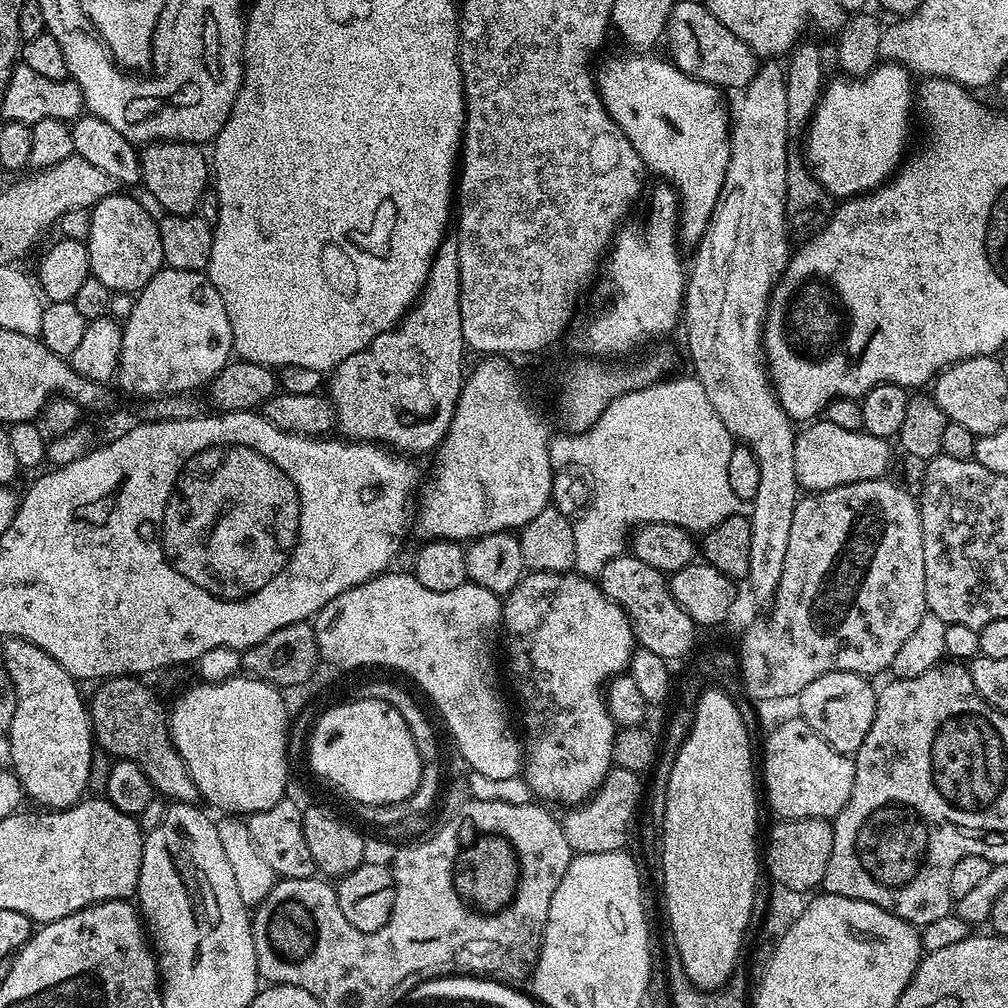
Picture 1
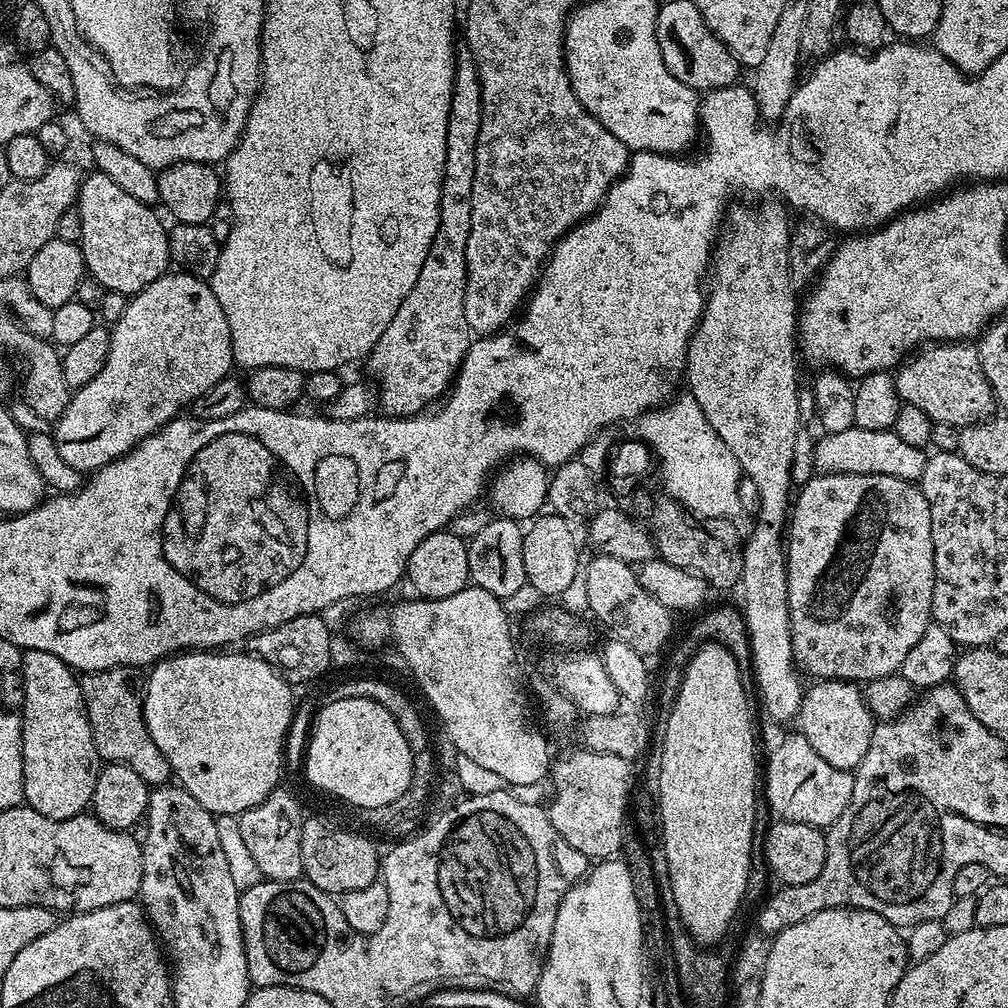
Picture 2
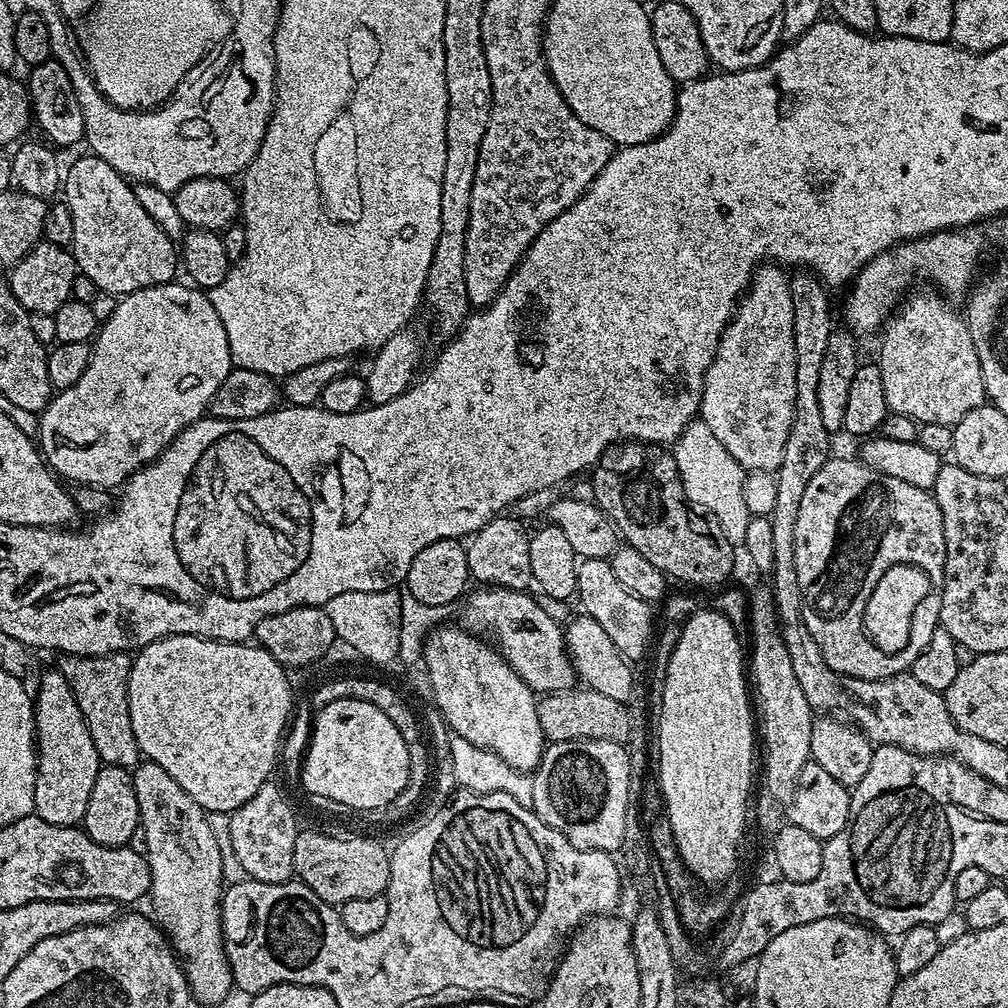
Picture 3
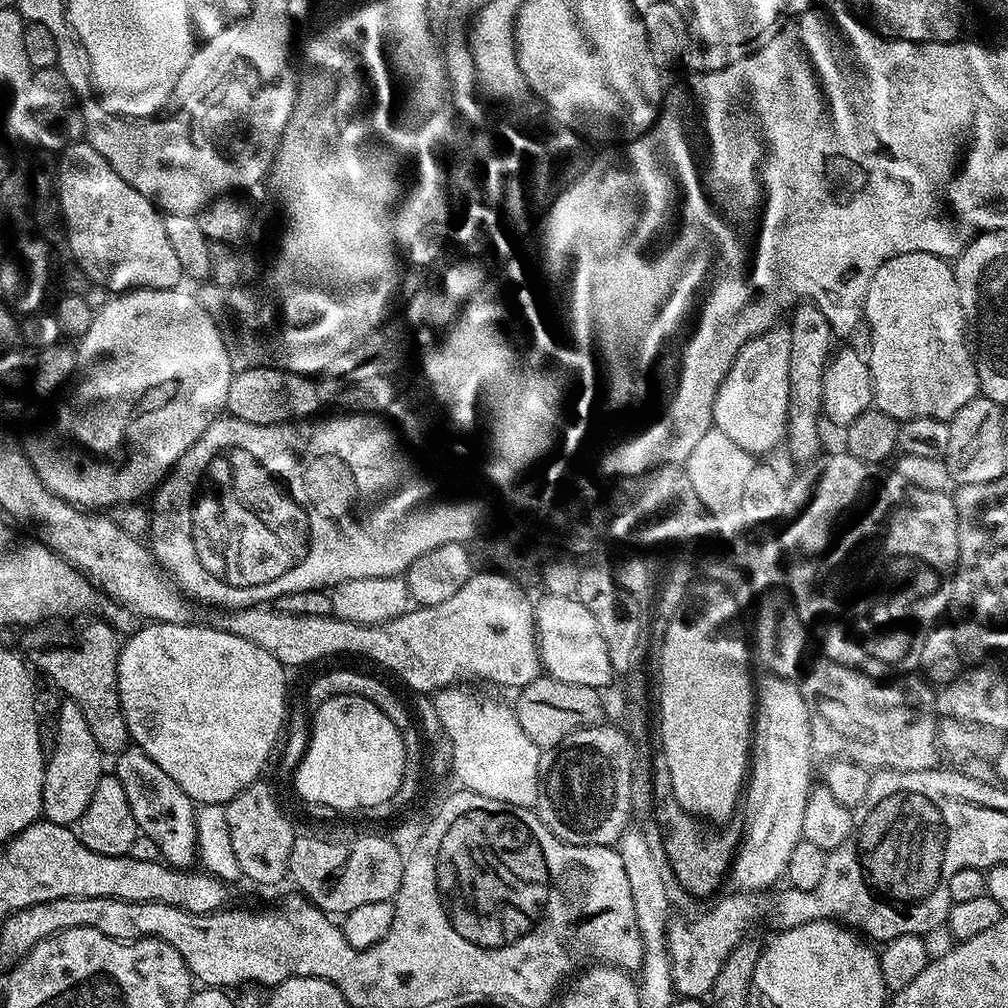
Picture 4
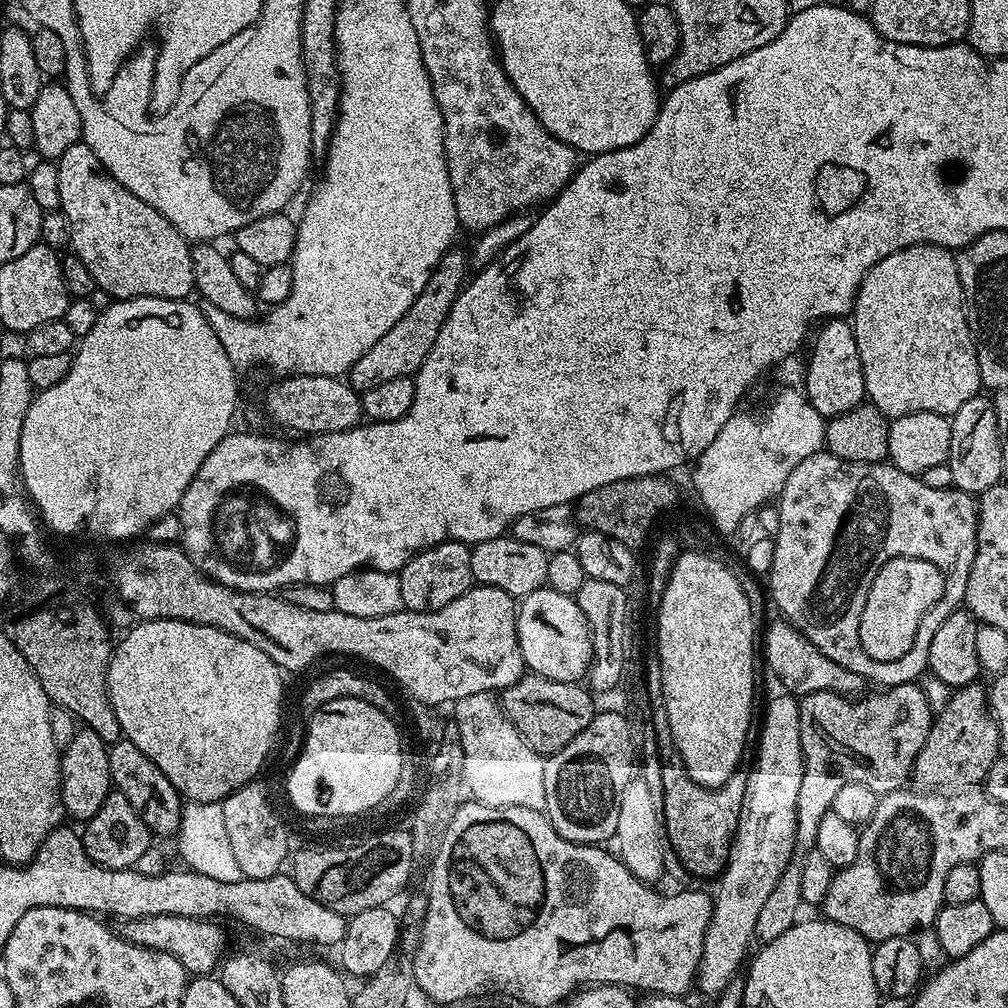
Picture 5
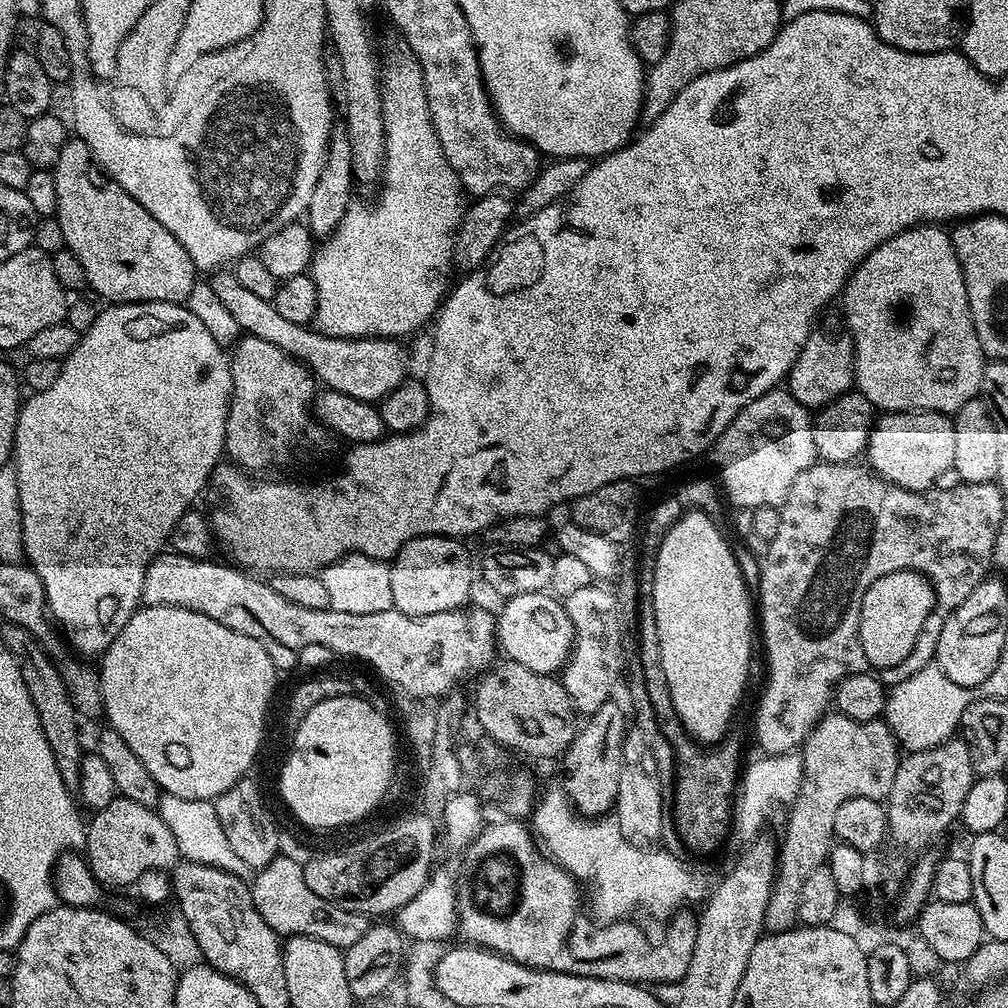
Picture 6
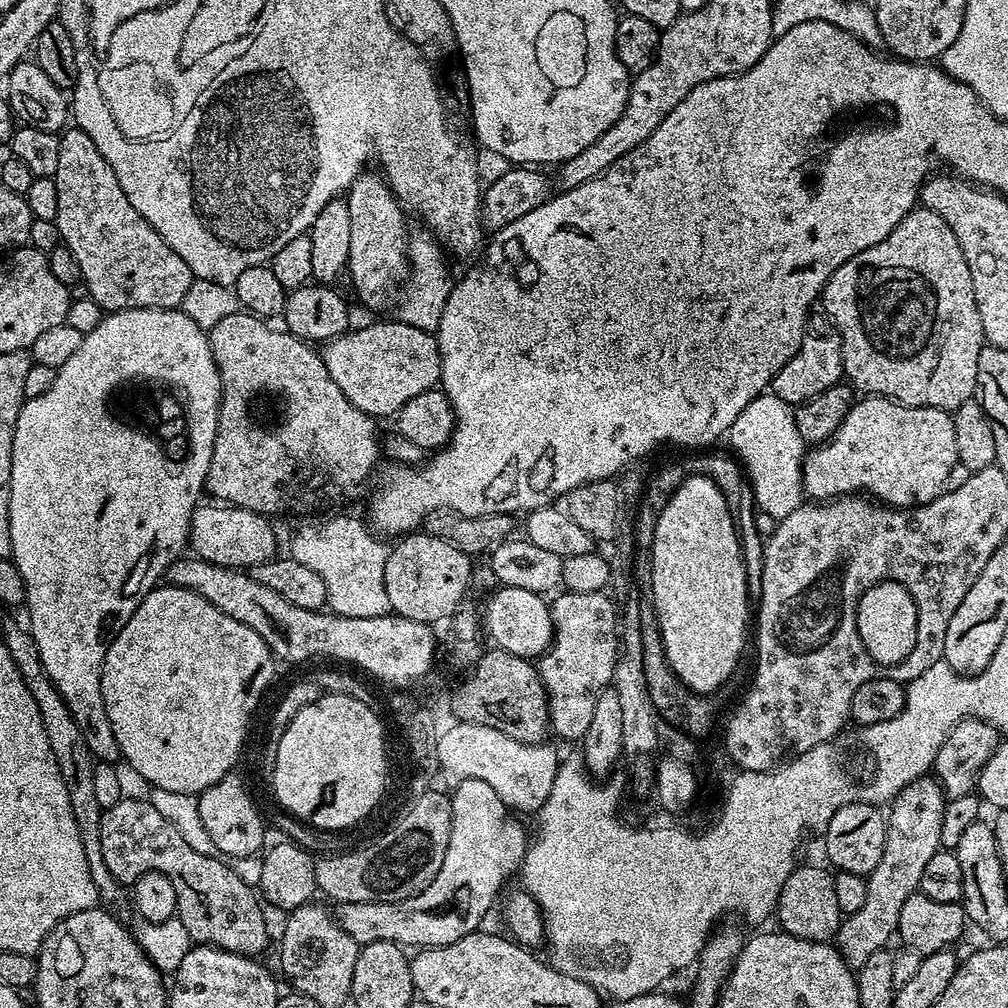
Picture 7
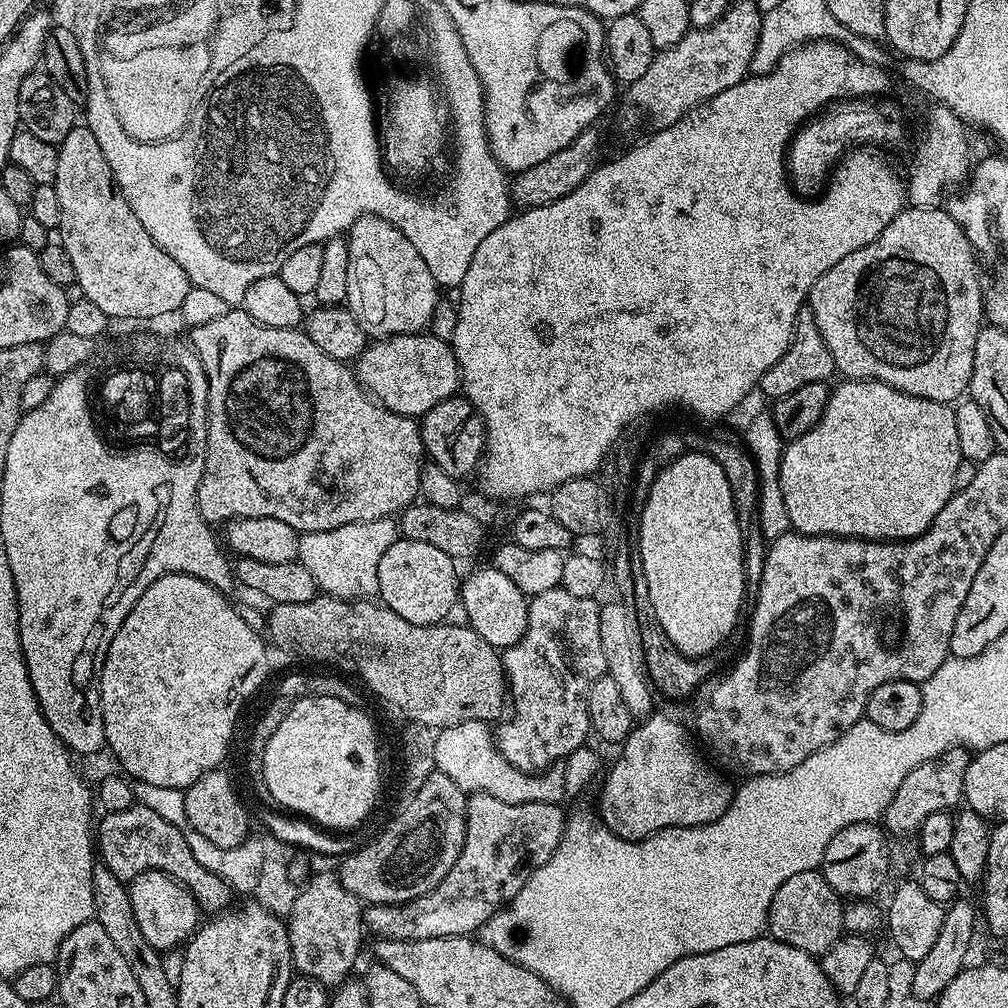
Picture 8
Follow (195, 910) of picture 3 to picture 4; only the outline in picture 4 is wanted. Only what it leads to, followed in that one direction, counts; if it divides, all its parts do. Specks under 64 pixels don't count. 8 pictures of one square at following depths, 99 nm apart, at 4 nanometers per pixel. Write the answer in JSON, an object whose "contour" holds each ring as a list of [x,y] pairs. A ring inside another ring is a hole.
{"contour":[[[129,746],[115,757],[114,774],[126,790],[126,802],[134,814],[137,829],[143,835],[154,838],[163,863],[179,869],[188,870],[197,863],[196,854],[196,809],[197,805],[184,793],[182,786],[154,762],[143,750]]]}

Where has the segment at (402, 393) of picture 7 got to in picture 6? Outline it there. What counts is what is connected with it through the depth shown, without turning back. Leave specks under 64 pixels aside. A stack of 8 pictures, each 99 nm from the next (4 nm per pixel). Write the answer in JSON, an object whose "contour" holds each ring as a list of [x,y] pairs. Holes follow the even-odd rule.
{"contour":[[[228,270],[217,271],[210,283],[214,294],[230,311],[241,331],[247,335],[271,342],[288,355],[295,356],[306,365],[313,376],[325,389],[340,391],[369,402],[379,402],[389,396],[404,380],[409,379],[408,352],[401,341],[387,336],[362,336],[347,340],[344,336],[323,336],[307,325],[291,322],[279,314],[273,301],[256,297],[250,290],[238,283],[235,275]]]}

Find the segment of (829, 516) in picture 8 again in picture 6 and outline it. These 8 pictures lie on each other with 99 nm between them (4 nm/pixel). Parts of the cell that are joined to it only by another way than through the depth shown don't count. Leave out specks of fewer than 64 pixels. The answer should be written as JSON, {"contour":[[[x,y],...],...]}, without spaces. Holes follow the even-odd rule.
{"contour":[[[889,412],[873,423],[866,460],[871,471],[906,490],[926,492],[954,462],[954,426],[943,412]]]}

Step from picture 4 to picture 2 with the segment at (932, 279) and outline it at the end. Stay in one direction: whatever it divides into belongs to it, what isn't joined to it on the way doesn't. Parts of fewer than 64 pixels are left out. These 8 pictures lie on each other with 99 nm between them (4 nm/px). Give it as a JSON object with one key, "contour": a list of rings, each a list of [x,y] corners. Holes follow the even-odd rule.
{"contour":[[[933,343],[899,365],[895,378],[901,401],[918,406],[918,410],[926,410],[926,414],[937,424],[962,429],[993,415],[992,387],[982,370],[979,351],[971,343]]]}

